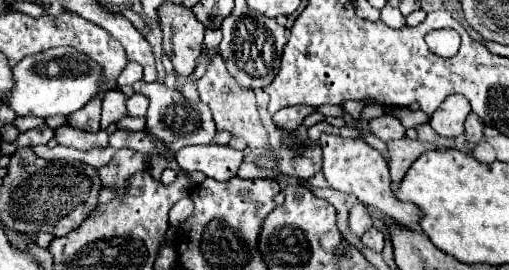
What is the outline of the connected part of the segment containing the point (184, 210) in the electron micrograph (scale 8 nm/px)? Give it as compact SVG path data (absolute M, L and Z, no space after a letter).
M181 198L173 208L171 208L171 226L177 228L179 224L183 224L183 220L187 220L187 216L191 214L191 200L189 198Z

